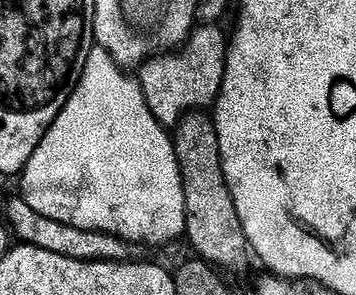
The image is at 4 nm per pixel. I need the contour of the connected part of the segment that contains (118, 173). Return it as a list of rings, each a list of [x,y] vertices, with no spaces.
[[[96,46],[89,51],[85,69],[71,94],[71,98],[67,98],[63,110],[47,130],[43,142],[39,142],[35,154],[31,154],[31,162],[27,162],[24,173],[20,177],[20,180],[22,179],[21,188],[25,191],[22,192],[23,198],[29,203],[31,210],[43,214],[43,218],[53,218],[55,222],[63,222],[67,226],[75,226],[79,230],[95,230],[103,234],[111,234],[119,237],[120,240],[128,240],[133,246],[137,246],[137,244],[169,244],[172,240],[177,239],[180,241],[185,234],[185,195],[183,194],[179,162],[175,158],[175,150],[173,149],[173,137],[157,121],[155,114],[151,114],[151,110],[147,106],[147,98],[143,98],[140,83],[134,77],[132,80],[129,76],[132,75],[126,69],[119,67],[109,52],[104,52],[103,49]]]

